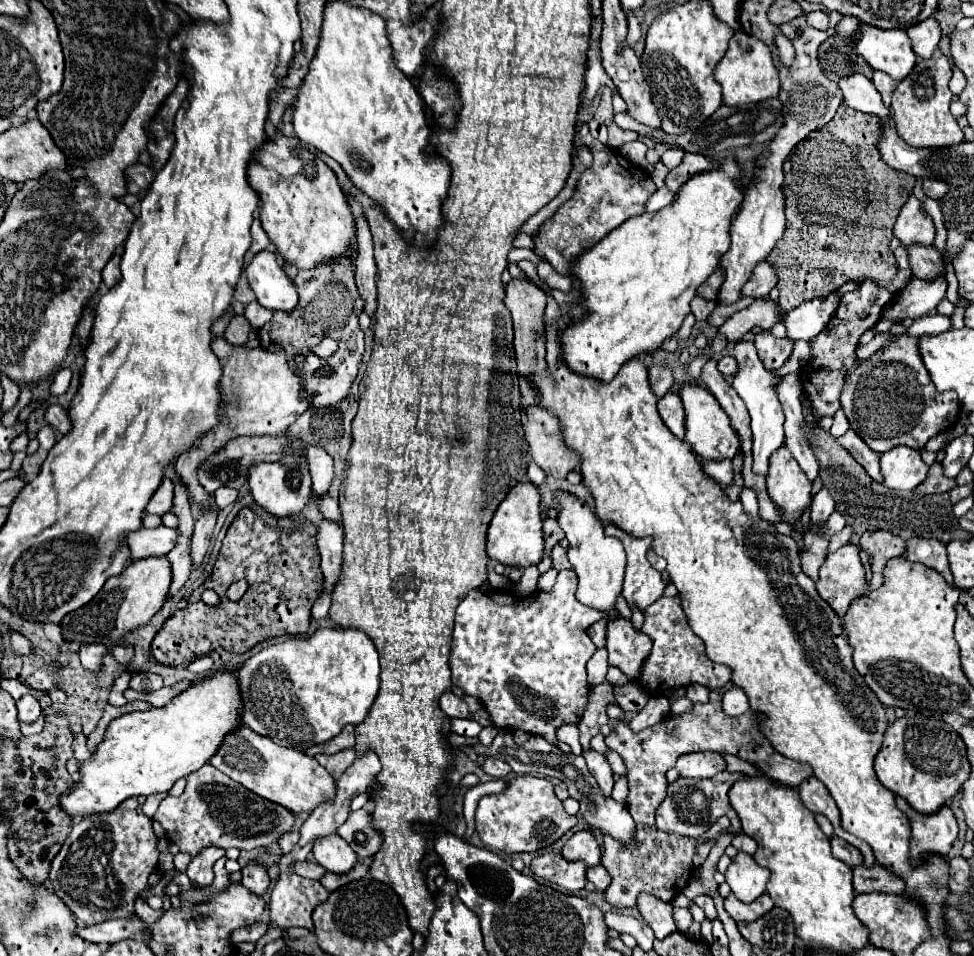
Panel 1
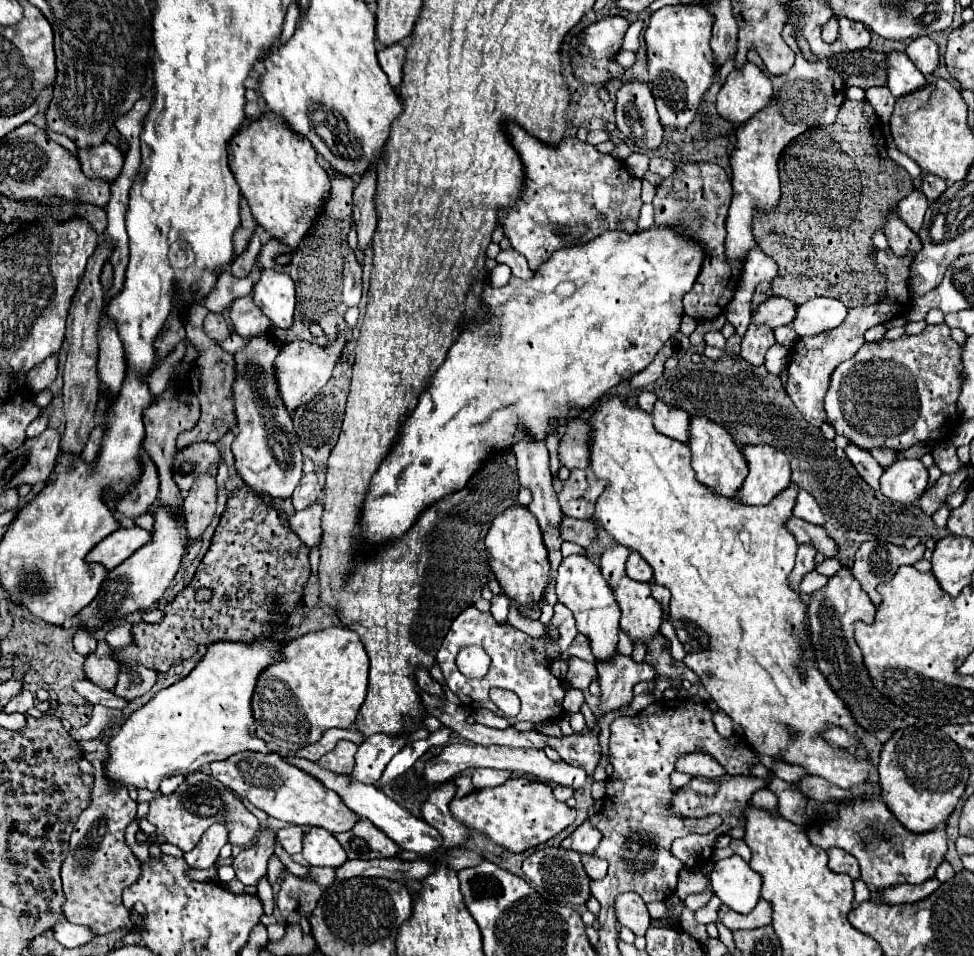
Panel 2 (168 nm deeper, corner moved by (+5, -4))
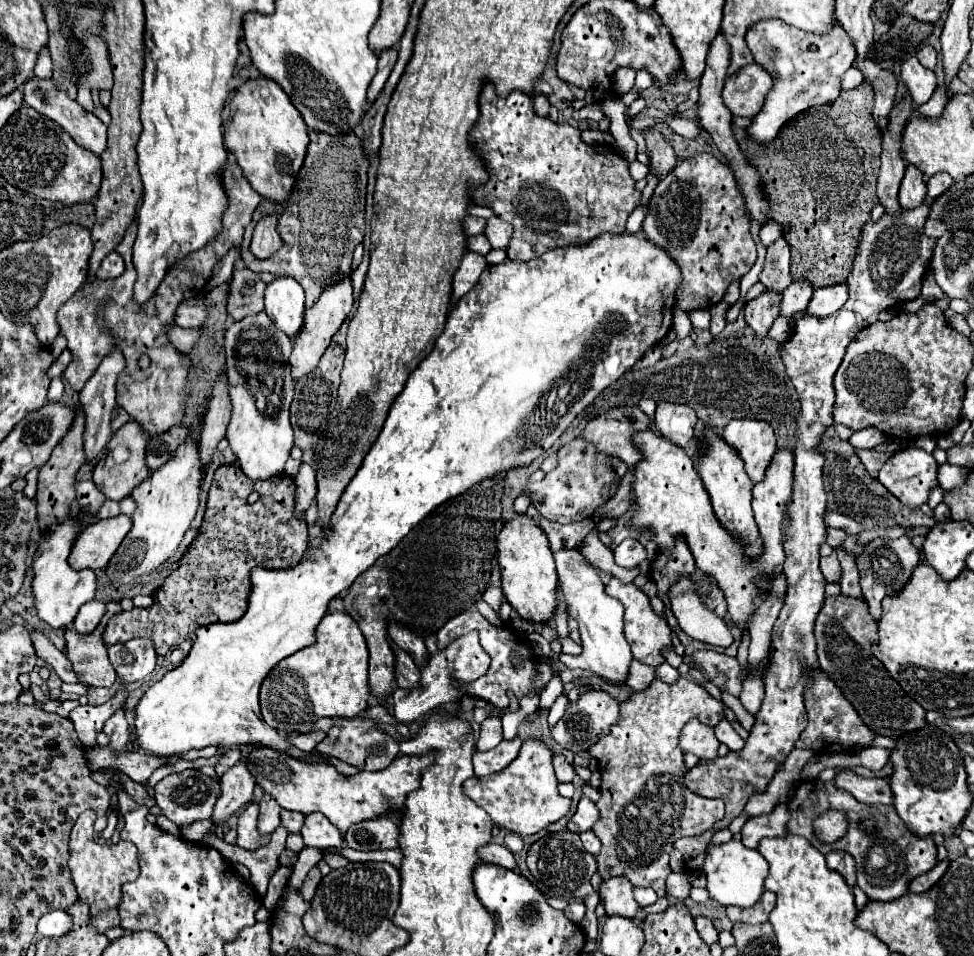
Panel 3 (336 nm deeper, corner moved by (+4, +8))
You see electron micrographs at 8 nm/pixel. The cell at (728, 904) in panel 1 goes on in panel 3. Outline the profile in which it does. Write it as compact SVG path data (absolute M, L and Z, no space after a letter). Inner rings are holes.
M764 891L762 897L750 907L750 909L740 909L740 907L726 907L726 917L730 921L742 921L750 925L758 925L768 921L770 911L776 905L776 895L772 891Z

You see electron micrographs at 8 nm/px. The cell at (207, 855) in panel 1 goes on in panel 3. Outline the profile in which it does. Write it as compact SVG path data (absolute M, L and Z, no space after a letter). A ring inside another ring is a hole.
M244 763L234 765L232 769L228 769L220 777L222 795L218 797L214 813L212 813L212 819L210 819L214 829L220 823L226 823L234 813L244 809L252 801L254 785L256 785L256 781L254 781L254 777L250 775L250 771L246 769Z

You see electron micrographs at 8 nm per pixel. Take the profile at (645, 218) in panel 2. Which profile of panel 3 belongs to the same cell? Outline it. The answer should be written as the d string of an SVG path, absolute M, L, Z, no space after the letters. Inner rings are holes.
M638 205L638 207L634 209L634 213L628 217L628 223L626 223L626 231L628 231L628 233L638 233L638 231L642 229L644 215L648 213L646 209L648 209L648 205Z

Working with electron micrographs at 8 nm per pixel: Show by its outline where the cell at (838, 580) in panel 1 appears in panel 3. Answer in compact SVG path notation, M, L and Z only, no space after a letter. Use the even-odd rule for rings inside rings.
M842 593L826 597L814 629L818 641L818 661L820 669L840 687L862 721L876 735L896 739L902 733L924 727L924 709L904 693L904 689L888 675L886 667L872 655L870 645L876 641L876 631L878 621L872 619L864 599L850 599Z

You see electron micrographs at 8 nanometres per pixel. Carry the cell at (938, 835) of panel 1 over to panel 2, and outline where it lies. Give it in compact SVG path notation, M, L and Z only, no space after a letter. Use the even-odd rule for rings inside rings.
M875 797L865 801L841 803L837 805L837 819L833 821L813 821L805 833L809 841L821 849L839 847L851 853L861 867L861 879L871 891L871 901L881 903L881 891L895 887L899 883L919 885L935 875L935 869L943 861L947 851L947 835L943 829L935 829L929 833L907 833L907 829L895 819L895 815L887 809L887 805Z

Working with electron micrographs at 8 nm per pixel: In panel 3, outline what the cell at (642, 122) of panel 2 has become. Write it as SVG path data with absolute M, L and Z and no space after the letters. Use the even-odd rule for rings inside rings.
M648 127L644 129L644 139L646 139L648 155L652 159L650 167L654 167L654 171L660 175L666 175L668 171L672 171L676 165L676 153L666 141L666 137L656 127Z

